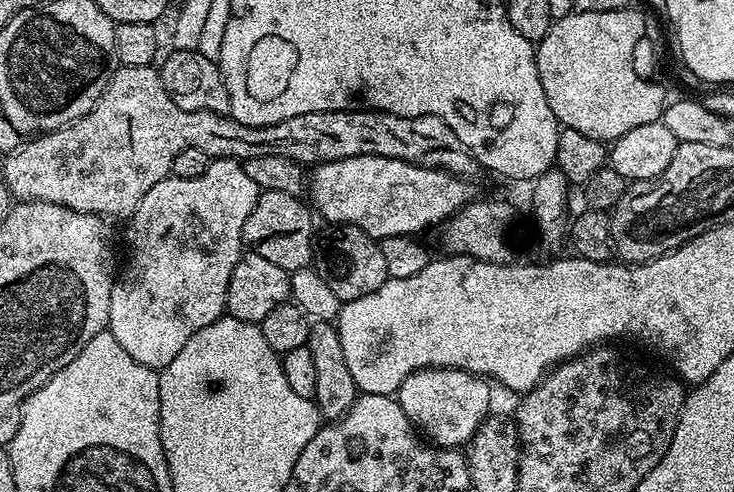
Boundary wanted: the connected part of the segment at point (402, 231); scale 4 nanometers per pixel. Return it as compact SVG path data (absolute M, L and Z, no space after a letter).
M359 156L358 158L342 158L334 162L317 164L310 172L310 196L315 211L320 212L329 221L329 225L353 224L361 228L365 234L379 242L392 235L412 236L421 234L427 228L435 229L443 225L455 212L460 212L472 203L474 193L467 179L462 176L451 176L440 168L427 168L410 162L402 162L394 158L381 156Z

